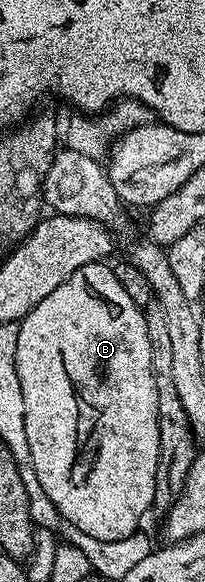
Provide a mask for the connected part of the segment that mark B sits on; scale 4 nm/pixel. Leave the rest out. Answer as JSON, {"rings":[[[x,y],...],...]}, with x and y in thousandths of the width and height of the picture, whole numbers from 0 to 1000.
{"rings":[[[488,450],[434,452],[390,462],[371,462],[302,490],[273,497],[254,497],[254,503],[234,503],[234,510],[215,510],[215,514],[195,517],[195,524],[176,524],[98,550],[93,579],[78,586],[78,641],[98,641],[98,670],[117,675],[117,739],[137,744],[146,801],[161,802],[176,813],[176,826],[195,826],[195,840],[215,840],[215,847],[234,847],[254,868],[273,868],[273,875],[302,883],[302,890],[317,892],[322,897],[371,902],[371,909],[429,916],[429,923],[468,923],[488,930],[585,930],[605,923],[624,923],[644,914],[678,911],[678,907],[698,904],[693,890],[707,888],[712,876],[737,876],[737,873],[751,871],[751,849],[761,847],[761,833],[771,832],[771,799],[790,785],[780,778],[780,751],[771,749],[771,742],[780,741],[780,730],[771,729],[771,670],[761,668],[761,648],[741,634],[741,600],[722,586],[712,543],[698,529],[668,527],[644,517],[644,510],[624,510],[624,503],[605,503],[605,490],[585,490],[585,483],[566,483],[551,457],[522,455],[512,450]]]}

